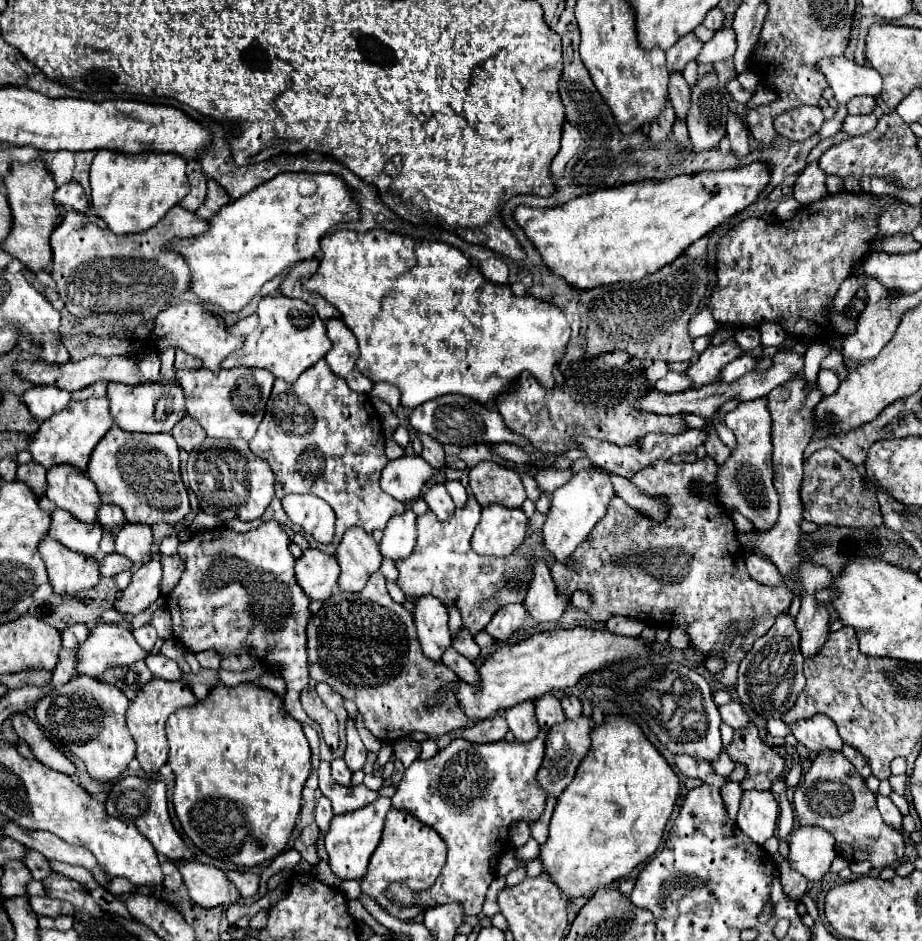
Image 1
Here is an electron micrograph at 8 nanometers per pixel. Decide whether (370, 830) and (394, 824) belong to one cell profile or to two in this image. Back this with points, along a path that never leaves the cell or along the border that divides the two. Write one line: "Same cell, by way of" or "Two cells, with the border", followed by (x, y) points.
Two cells, with the border (360, 881), (367, 873), (371, 856), (380, 844), (382, 833), (384, 832), (384, 821), (392, 807)

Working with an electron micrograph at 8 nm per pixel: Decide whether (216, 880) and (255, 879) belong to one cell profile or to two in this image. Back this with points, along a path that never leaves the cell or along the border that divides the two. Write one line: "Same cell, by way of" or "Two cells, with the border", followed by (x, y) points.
Two cells, with the border (226, 873), (229, 880), (233, 882), (234, 887), (237, 887), (244, 901)

